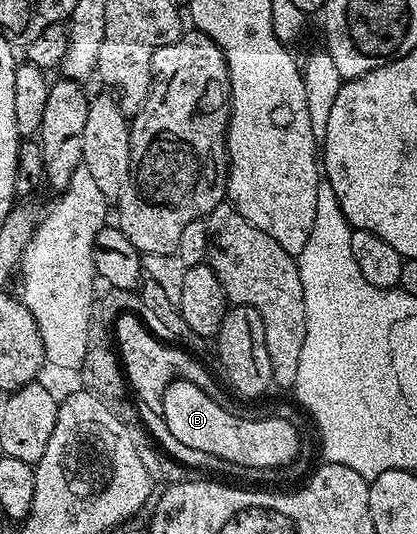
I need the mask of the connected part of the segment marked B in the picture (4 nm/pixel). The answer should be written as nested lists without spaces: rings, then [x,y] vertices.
[[[176,380],[166,390],[159,410],[159,415],[164,416],[164,424],[168,427],[167,435],[191,449],[202,450],[205,454],[212,454],[216,458],[224,459],[229,466],[236,467],[237,464],[240,468],[284,468],[292,459],[301,455],[301,438],[290,422],[276,417],[257,419],[252,414],[235,416],[234,413],[227,412],[219,404],[220,402],[217,397],[206,394],[206,390],[194,386],[194,382]]]

